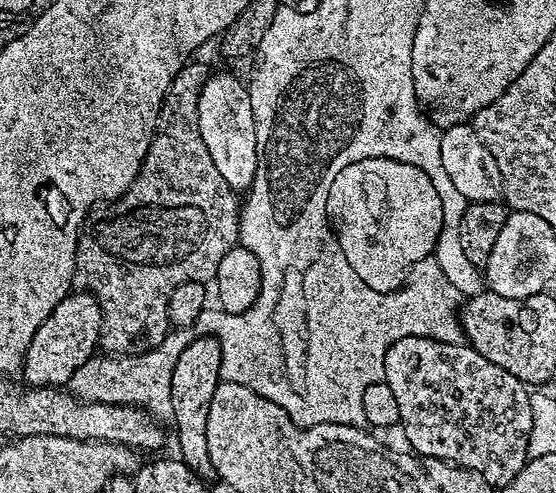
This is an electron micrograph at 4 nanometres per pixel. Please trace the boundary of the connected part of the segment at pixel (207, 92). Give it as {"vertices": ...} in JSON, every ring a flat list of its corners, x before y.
{"vertices":[[212,73,201,92,199,128,208,149,225,167,227,182,232,190,246,191,255,178,261,153,261,131,248,83,243,83,231,74]]}

